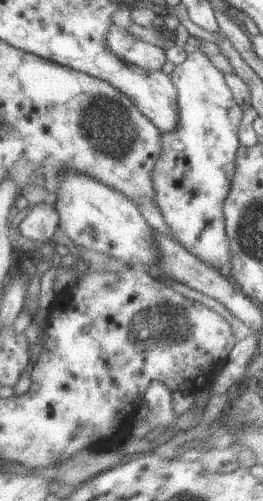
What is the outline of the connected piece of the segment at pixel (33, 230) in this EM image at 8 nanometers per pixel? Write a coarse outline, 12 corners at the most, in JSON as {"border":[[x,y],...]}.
{"border":[[31,206],[18,231],[33,241],[51,241],[59,230],[56,207]]}

